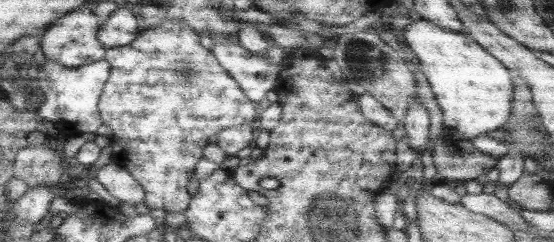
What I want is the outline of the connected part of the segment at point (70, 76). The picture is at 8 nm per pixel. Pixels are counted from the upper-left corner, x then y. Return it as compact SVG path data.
M46 59L38 73L39 89L46 95L37 109L38 116L42 121L52 122L65 138L76 137L77 134L82 133L96 134L96 129L102 125L98 115L98 102L110 75L110 68L111 65L102 60L72 68Z

